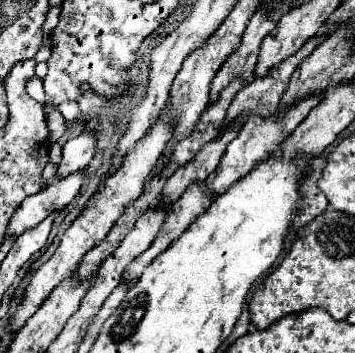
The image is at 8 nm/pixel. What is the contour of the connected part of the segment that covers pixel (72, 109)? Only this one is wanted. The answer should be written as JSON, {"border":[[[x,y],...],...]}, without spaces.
{"border":[[[65,101],[59,105],[58,110],[66,121],[74,122],[78,118],[79,105],[76,101]]]}

